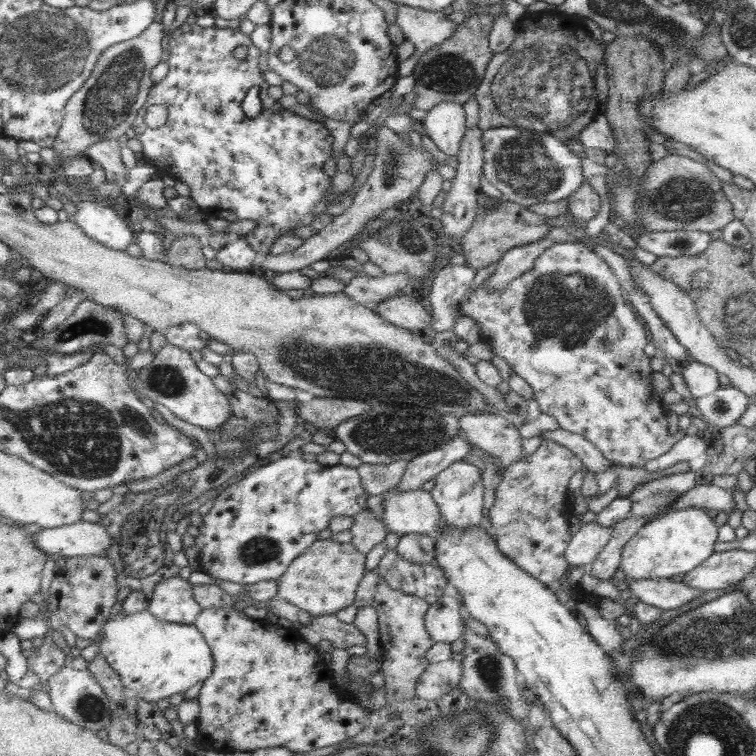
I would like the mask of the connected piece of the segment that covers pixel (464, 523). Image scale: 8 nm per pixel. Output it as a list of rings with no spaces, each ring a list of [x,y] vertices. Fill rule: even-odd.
[[[463,461],[454,462],[448,469],[441,471],[434,478],[434,486],[430,493],[436,499],[437,506],[440,506],[441,516],[444,522],[454,526],[454,528],[470,528],[485,523],[483,516],[483,471],[475,464]]]

